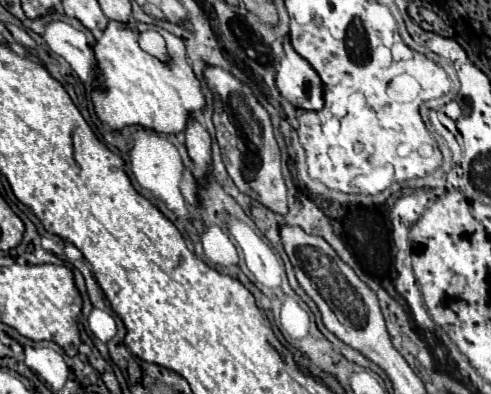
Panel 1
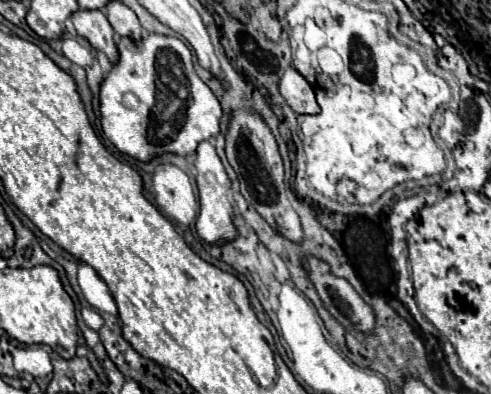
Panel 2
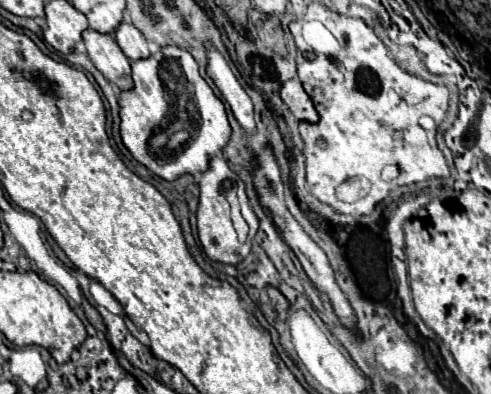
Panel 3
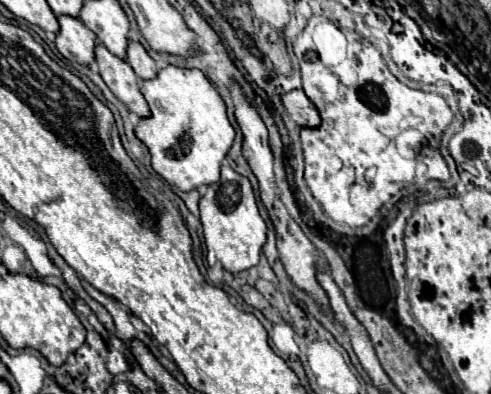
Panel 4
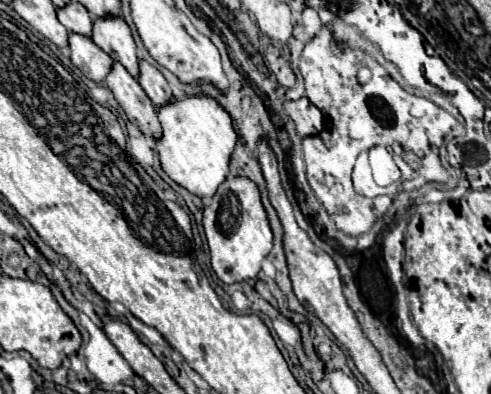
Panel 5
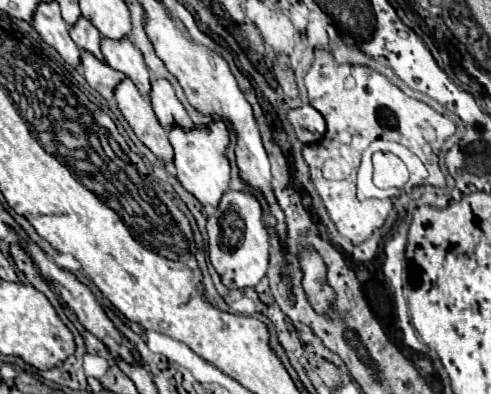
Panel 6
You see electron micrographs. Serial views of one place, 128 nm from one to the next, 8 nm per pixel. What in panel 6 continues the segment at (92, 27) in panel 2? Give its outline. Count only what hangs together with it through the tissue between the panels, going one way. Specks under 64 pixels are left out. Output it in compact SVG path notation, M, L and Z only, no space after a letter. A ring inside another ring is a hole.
M122 80L114 92L118 110L126 118L128 126L134 130L138 140L152 150L152 154L160 162L172 162L172 146L168 142L168 132L160 126L156 120L156 114L150 106L150 100L146 100L138 88L132 84L132 80Z

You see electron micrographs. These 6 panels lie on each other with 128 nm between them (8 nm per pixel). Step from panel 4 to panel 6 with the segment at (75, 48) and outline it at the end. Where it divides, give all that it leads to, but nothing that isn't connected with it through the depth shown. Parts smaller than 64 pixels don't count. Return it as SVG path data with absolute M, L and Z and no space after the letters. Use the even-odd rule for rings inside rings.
M82 52L82 74L86 78L86 82L108 102L114 100L114 90L116 84L120 84L120 80L124 80L126 76L122 72L112 70L108 64L96 60L92 54Z

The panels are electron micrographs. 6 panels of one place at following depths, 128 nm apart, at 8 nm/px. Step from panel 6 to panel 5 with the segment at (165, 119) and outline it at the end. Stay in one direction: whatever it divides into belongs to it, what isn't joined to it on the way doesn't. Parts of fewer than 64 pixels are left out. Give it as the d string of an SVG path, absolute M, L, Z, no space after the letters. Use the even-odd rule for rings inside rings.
M146 60L140 62L140 78L138 78L138 82L140 82L140 86L144 88L144 92L148 94L148 98L152 100L152 104L156 108L162 108L164 104L168 104L172 100L172 90L168 86L166 78L162 76L162 72L158 68L154 68Z

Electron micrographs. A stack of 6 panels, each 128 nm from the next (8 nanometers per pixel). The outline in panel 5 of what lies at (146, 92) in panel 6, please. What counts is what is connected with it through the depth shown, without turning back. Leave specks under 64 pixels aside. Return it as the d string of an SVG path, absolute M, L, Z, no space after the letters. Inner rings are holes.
M96 18L92 40L98 48L102 48L114 62L120 62L134 78L140 76L136 44L128 24L122 18Z

